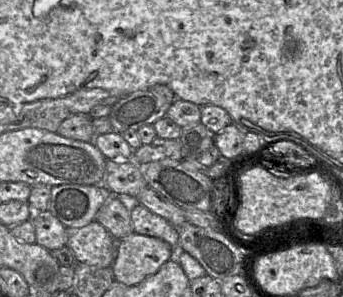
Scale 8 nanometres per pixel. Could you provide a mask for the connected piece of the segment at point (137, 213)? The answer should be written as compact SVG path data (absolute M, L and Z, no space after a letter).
M130 203L130 216L135 233L159 238L178 249L178 229L168 220L139 203Z

